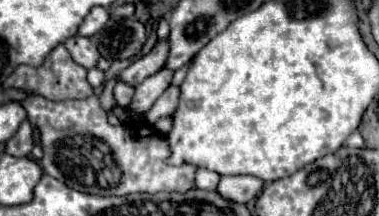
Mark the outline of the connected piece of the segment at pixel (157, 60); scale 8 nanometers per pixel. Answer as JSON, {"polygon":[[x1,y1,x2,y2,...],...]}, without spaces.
{"polygon":[[158,41,152,49,152,53,140,57,138,61,134,61,130,67,126,67,120,75,118,81,130,85,130,87,138,87,146,77,158,73,164,67,164,61,168,57,168,41]]}

